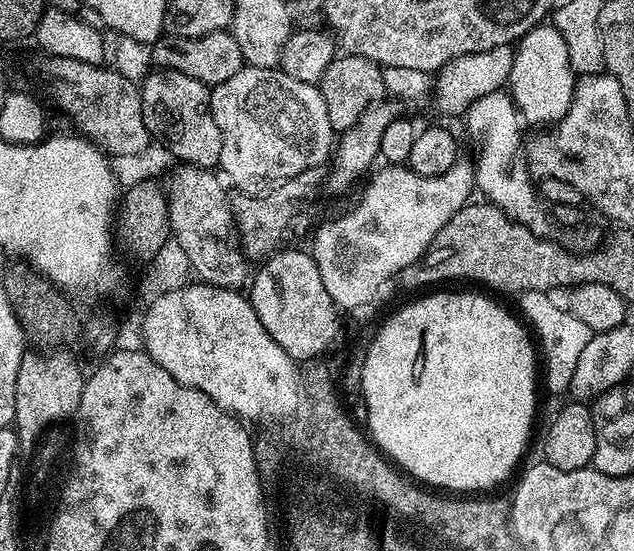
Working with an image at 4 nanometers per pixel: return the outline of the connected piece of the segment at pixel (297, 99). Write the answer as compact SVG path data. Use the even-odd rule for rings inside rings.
M246 65L232 79L211 88L210 102L222 140L218 165L228 181L230 176L229 184L234 184L235 190L254 191L257 185L265 181L291 181L293 177L317 170L317 165L331 160L336 145L336 130L332 123L328 123L328 107L324 107L322 91L318 85L300 83L300 79L292 79L292 75L282 72L281 68L261 69L255 65Z

